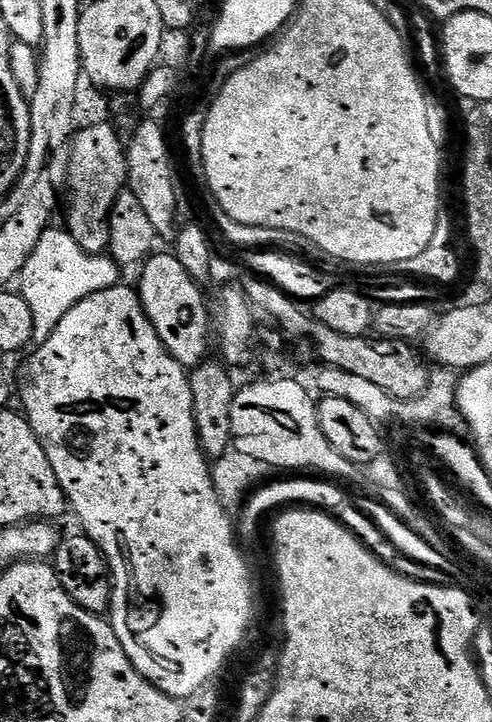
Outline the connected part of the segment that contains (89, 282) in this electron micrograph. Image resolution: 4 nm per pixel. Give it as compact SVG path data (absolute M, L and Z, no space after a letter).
M49 226L18 277L21 296L30 306L34 318L32 341L35 347L51 343L53 330L70 309L84 298L119 285L121 267L106 254L82 250L67 229Z

